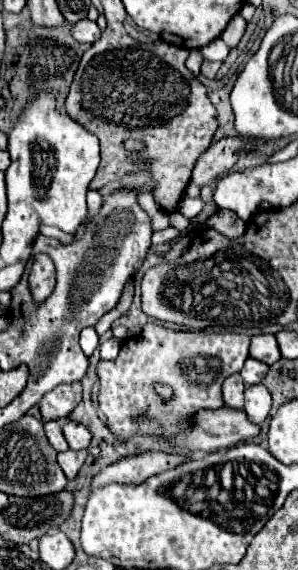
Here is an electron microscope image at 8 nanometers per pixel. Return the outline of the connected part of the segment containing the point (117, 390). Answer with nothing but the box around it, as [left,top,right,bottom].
[98,322,250,438]

